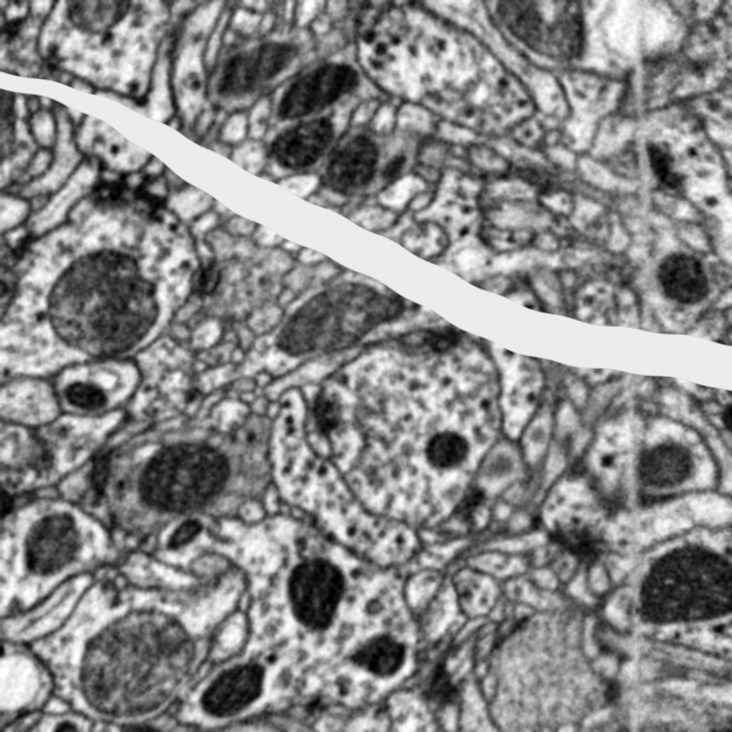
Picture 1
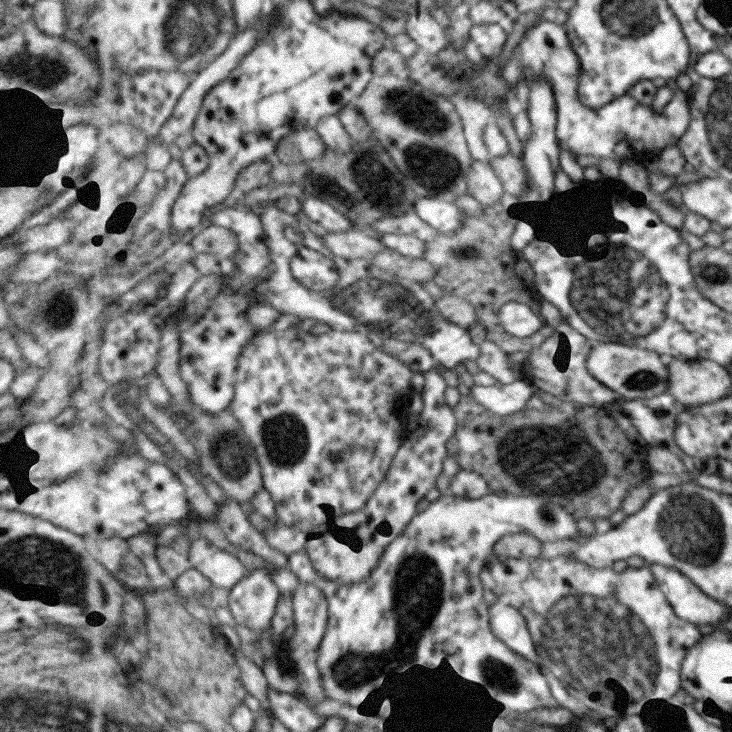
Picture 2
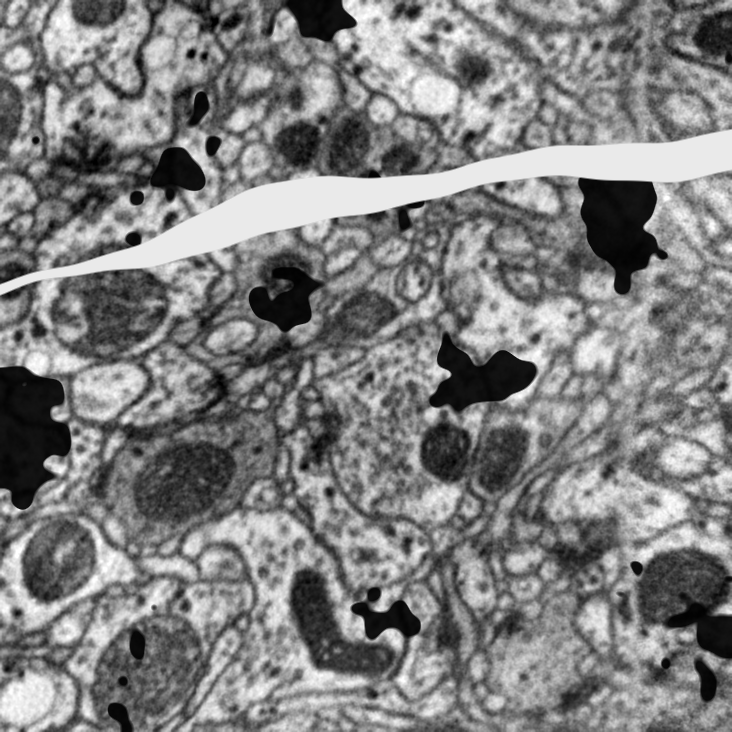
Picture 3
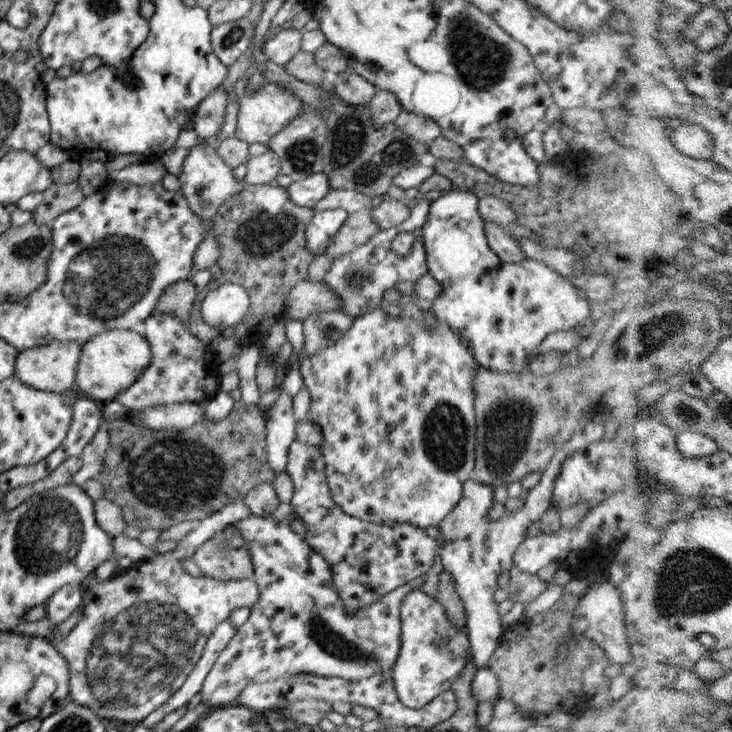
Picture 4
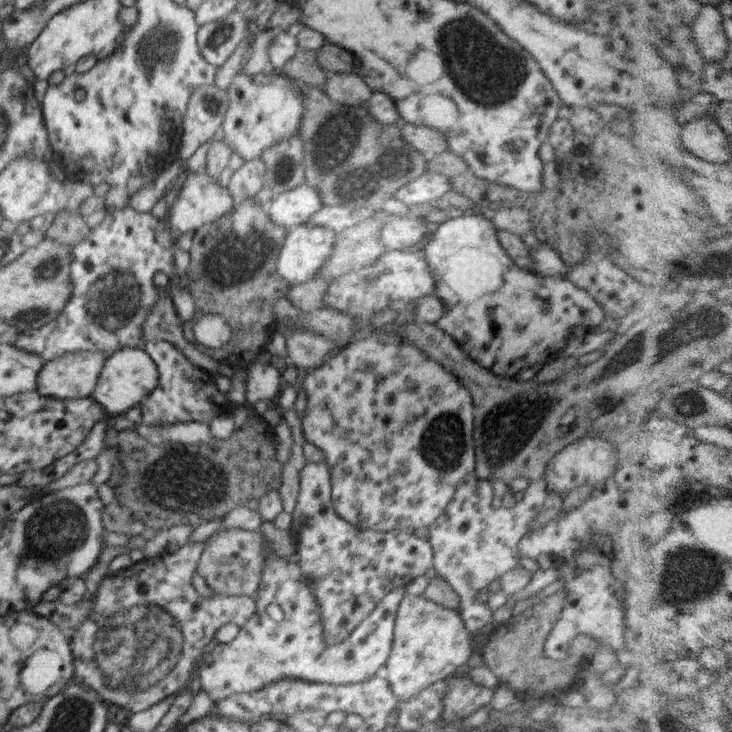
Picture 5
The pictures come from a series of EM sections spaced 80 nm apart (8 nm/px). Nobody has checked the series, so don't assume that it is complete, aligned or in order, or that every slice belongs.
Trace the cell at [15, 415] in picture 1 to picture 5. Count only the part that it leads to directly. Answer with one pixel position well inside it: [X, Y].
[70, 378]

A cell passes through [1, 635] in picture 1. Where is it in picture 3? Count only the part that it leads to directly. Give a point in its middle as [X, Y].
[68, 631]

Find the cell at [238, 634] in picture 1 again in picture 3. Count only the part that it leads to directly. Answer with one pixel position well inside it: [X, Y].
[226, 649]

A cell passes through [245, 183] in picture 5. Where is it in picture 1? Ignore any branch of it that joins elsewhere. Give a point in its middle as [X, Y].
[250, 157]

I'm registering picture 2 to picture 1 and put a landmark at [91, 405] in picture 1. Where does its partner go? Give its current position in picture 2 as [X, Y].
[641, 388]

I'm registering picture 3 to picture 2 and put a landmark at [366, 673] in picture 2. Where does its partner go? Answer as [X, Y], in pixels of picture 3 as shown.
[366, 662]

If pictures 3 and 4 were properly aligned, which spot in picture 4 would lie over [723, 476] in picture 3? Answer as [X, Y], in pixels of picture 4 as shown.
[727, 463]

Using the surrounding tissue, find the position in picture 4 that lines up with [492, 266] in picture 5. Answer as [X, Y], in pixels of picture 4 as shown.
[468, 247]

